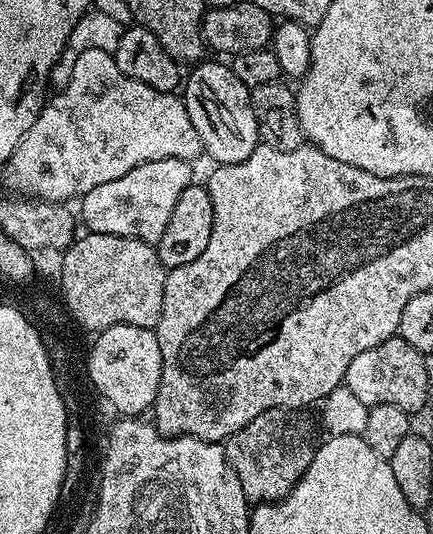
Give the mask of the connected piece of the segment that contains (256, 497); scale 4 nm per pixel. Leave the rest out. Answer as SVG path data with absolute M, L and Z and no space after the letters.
M299 409L263 411L263 415L255 415L247 427L235 431L235 435L224 442L227 459L235 475L239 475L243 495L250 503L282 501L293 490L295 483L299 483L307 467L311 467L311 459L319 444L318 426L315 421L313 426L307 414Z

